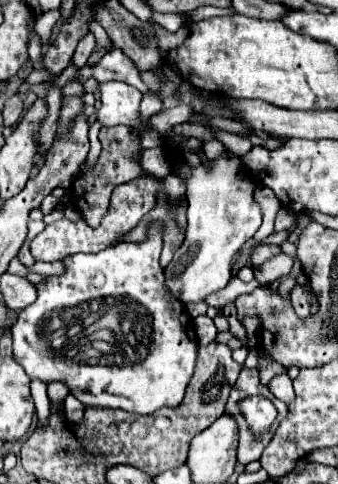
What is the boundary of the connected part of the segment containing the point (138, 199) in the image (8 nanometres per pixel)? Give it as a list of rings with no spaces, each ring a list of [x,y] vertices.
[[[144,173],[144,175],[136,177],[134,181],[122,183],[122,185],[118,185],[114,189],[114,195],[112,195],[112,201],[110,201],[110,211],[104,215],[100,227],[92,229],[84,219],[80,219],[76,223],[60,219],[60,221],[56,221],[52,225],[46,225],[46,229],[30,241],[32,257],[36,261],[52,263],[52,261],[58,261],[58,259],[62,259],[66,255],[72,255],[72,253],[98,253],[98,251],[110,247],[120,235],[126,235],[130,229],[134,229],[138,225],[138,221],[158,205],[158,193],[166,195],[166,205],[168,205],[170,215],[174,215],[176,225],[182,231],[186,231],[188,201],[186,201],[186,183],[184,183],[184,179],[180,175],[176,175],[176,173],[170,173],[170,175],[162,177],[162,179]]]

